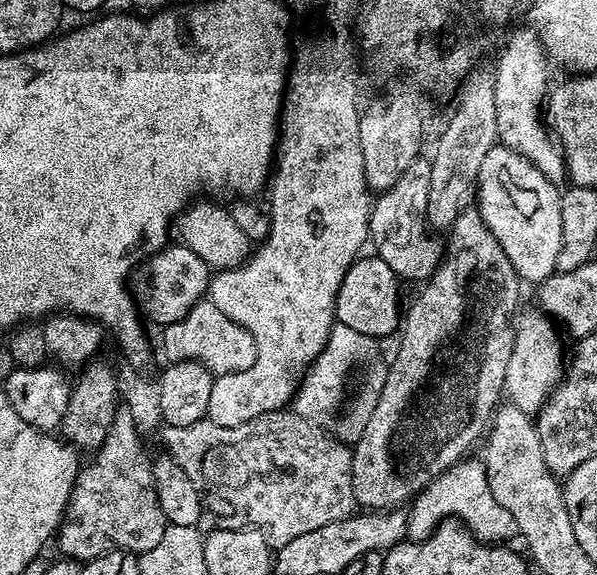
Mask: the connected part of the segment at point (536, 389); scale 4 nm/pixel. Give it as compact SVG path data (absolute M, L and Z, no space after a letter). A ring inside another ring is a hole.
M538 309L533 310L526 312L523 310L513 324L514 344L511 356L508 357L504 388L508 402L516 405L516 409L520 409L528 416L533 416L545 405L547 395L558 386L564 375L562 343L558 340L559 328L549 315Z

